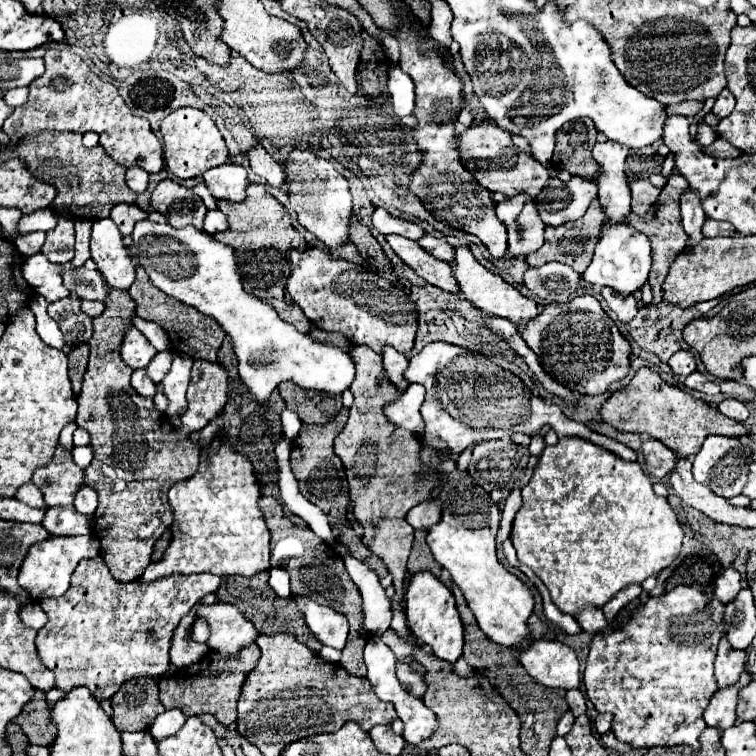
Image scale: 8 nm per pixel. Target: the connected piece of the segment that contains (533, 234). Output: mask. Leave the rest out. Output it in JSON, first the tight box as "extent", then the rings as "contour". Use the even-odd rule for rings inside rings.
{"extent":[496,200,544,256],"contour":[[[504,200],[496,204],[496,216],[508,228],[508,250],[512,256],[526,256],[528,252],[538,250],[544,244],[544,222],[538,216],[534,200]]]}

